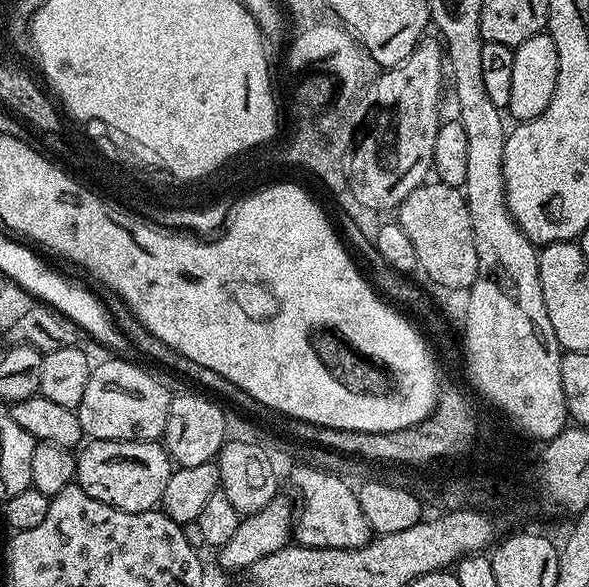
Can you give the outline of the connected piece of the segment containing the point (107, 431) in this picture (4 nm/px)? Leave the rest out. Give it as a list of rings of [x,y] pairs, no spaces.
[[[118,356],[111,357],[114,358],[112,360],[104,360],[100,364],[96,365],[96,363],[91,367],[89,371],[86,389],[82,394],[82,400],[79,402],[77,406],[77,414],[79,416],[79,426],[82,428],[85,437],[96,441],[98,439],[118,439],[120,441],[155,441],[159,439],[165,430],[166,424],[166,416],[169,415],[169,404],[171,402],[171,391],[167,390],[167,388],[152,375],[148,374],[146,371],[142,370],[140,367],[126,361],[120,360]]]

